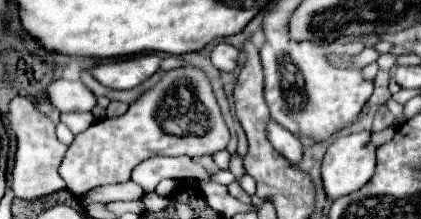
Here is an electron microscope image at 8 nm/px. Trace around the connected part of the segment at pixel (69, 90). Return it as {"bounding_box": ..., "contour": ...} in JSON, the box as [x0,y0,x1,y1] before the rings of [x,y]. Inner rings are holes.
{"bounding_box":[47,79,95,113],"contour":[[[57,79],[47,87],[47,97],[61,113],[67,111],[91,111],[95,107],[95,95],[81,81]]]}

